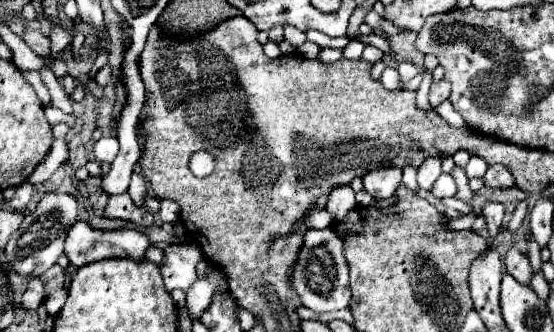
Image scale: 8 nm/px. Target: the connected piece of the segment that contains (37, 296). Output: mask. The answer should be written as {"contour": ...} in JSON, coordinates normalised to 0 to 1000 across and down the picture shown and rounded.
{"contour":[[[54,831],[51,867],[47,867],[47,880],[40,892],[40,910],[36,910],[36,928],[65,940],[76,910],[79,910],[79,855],[72,849],[72,837]]]}

